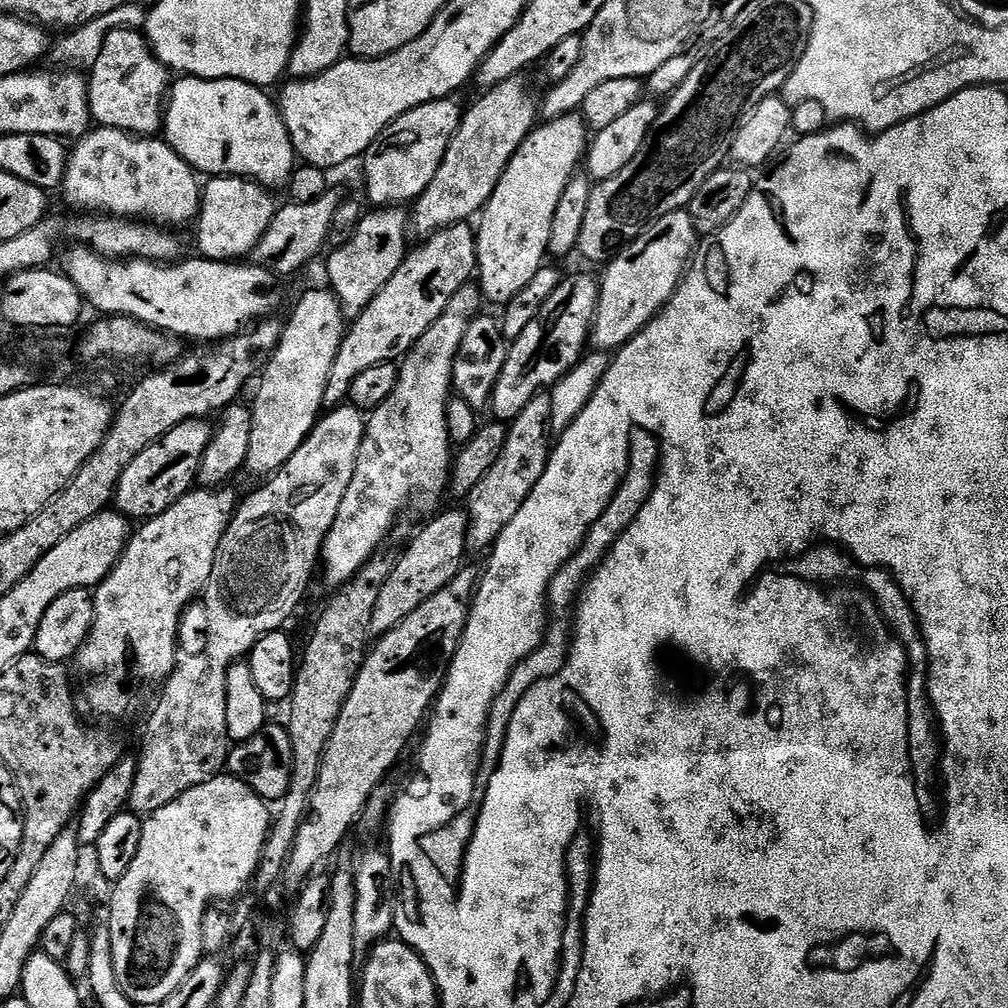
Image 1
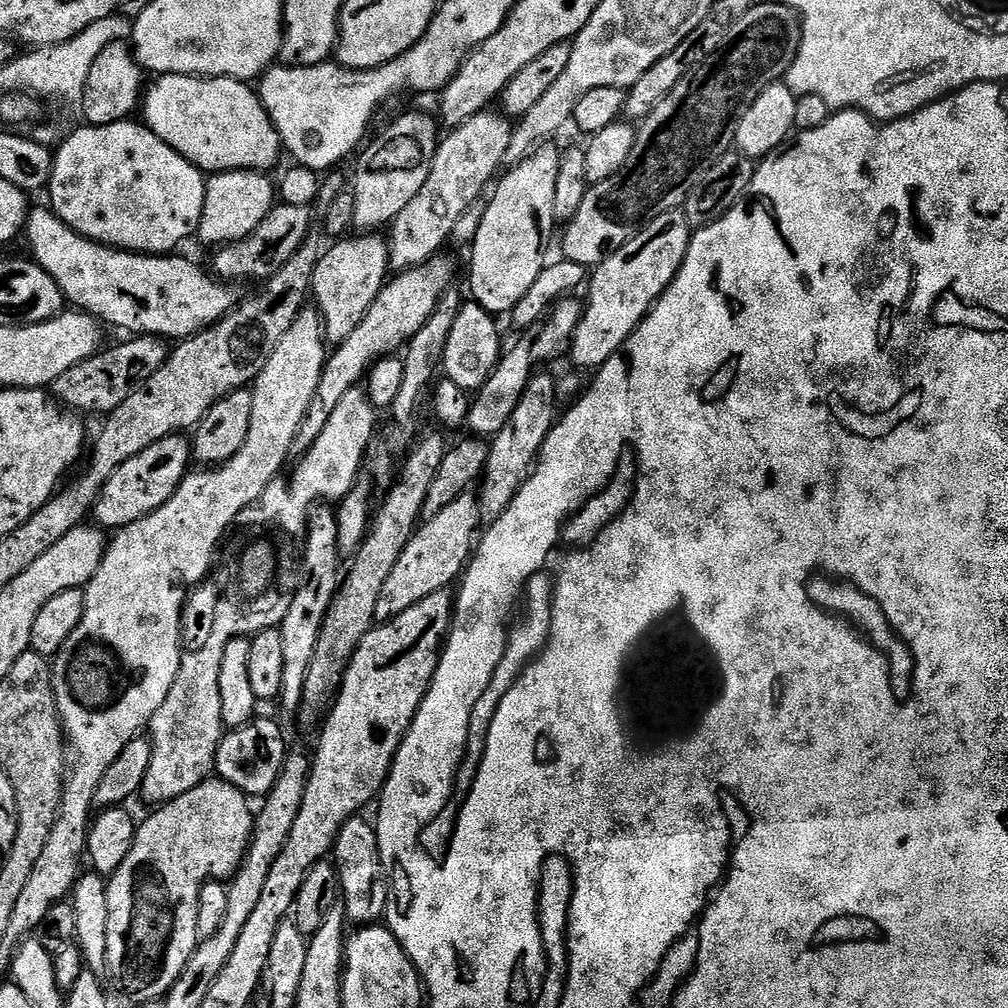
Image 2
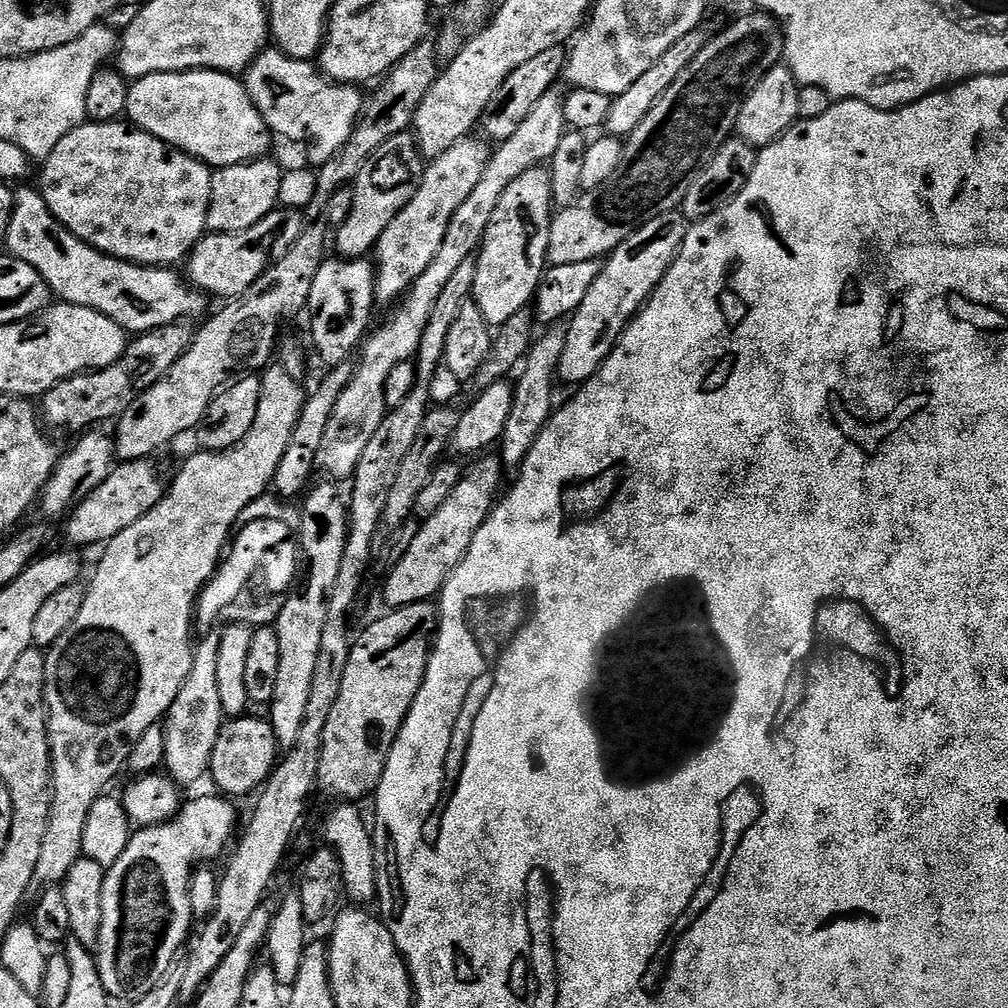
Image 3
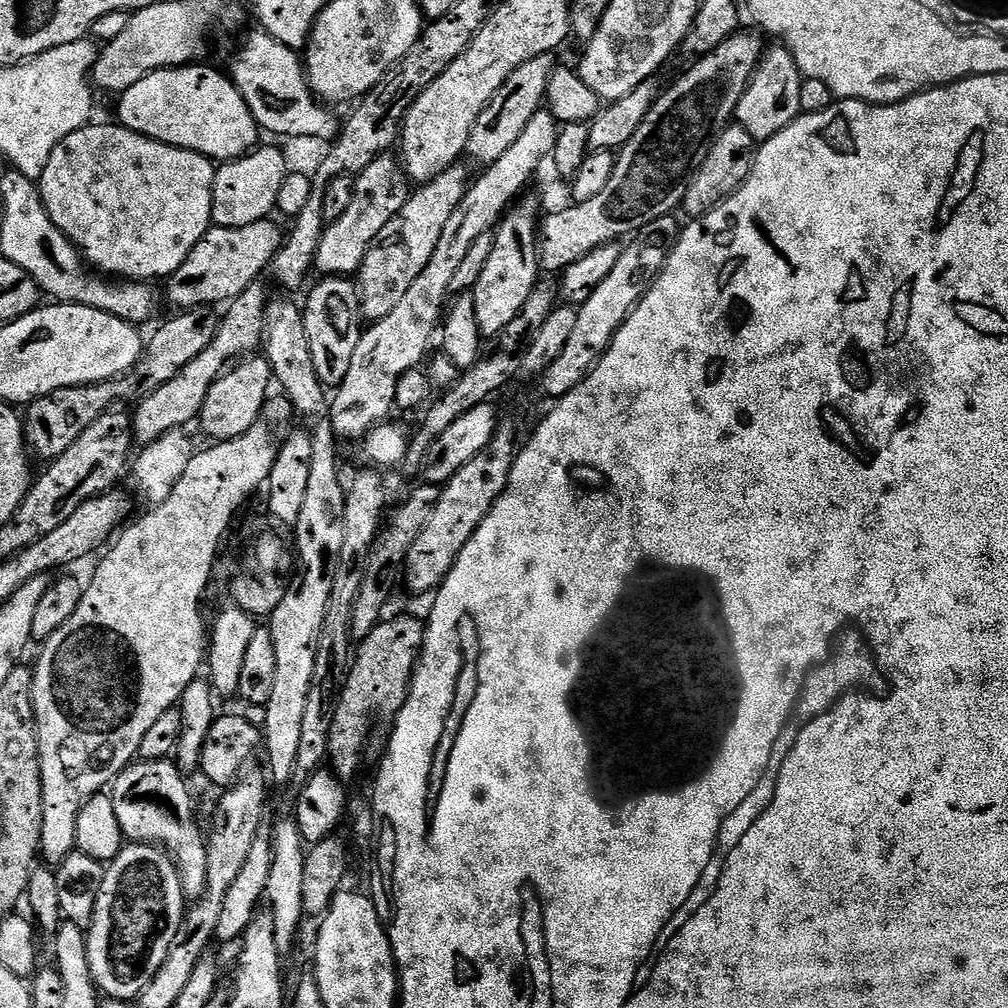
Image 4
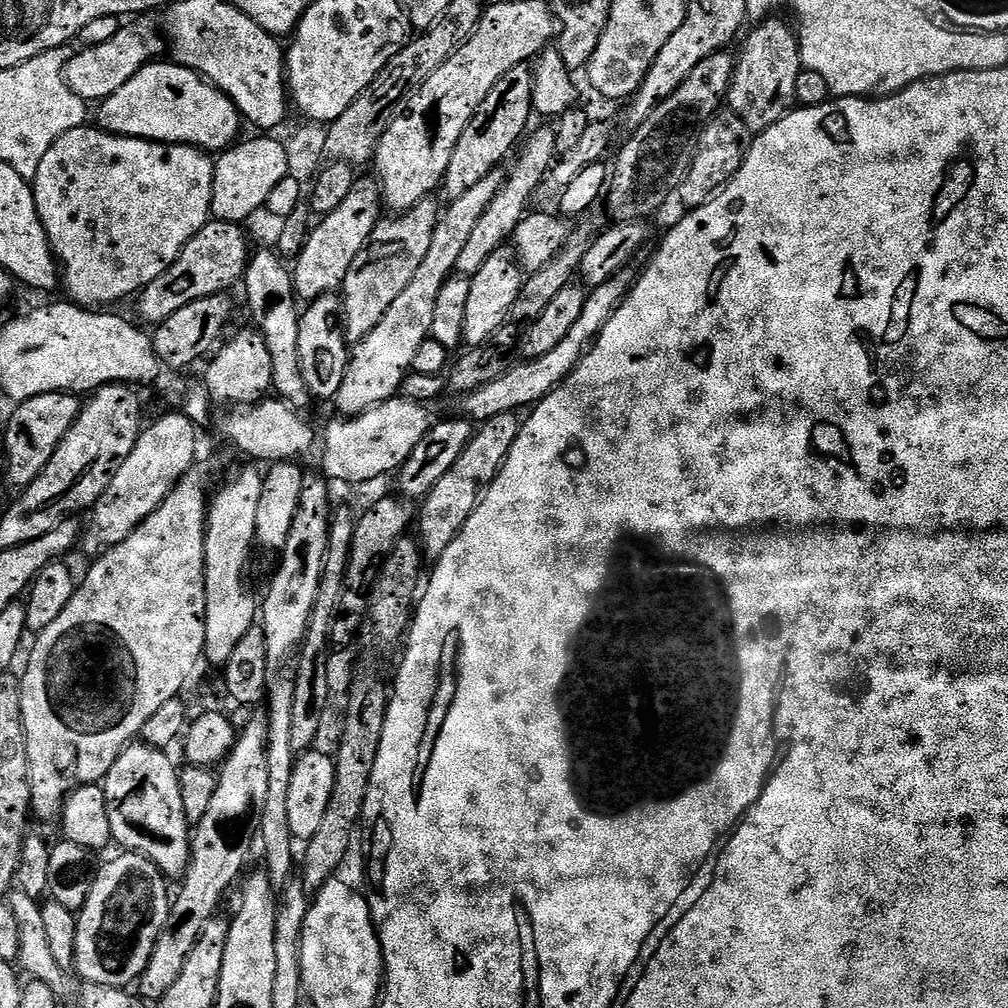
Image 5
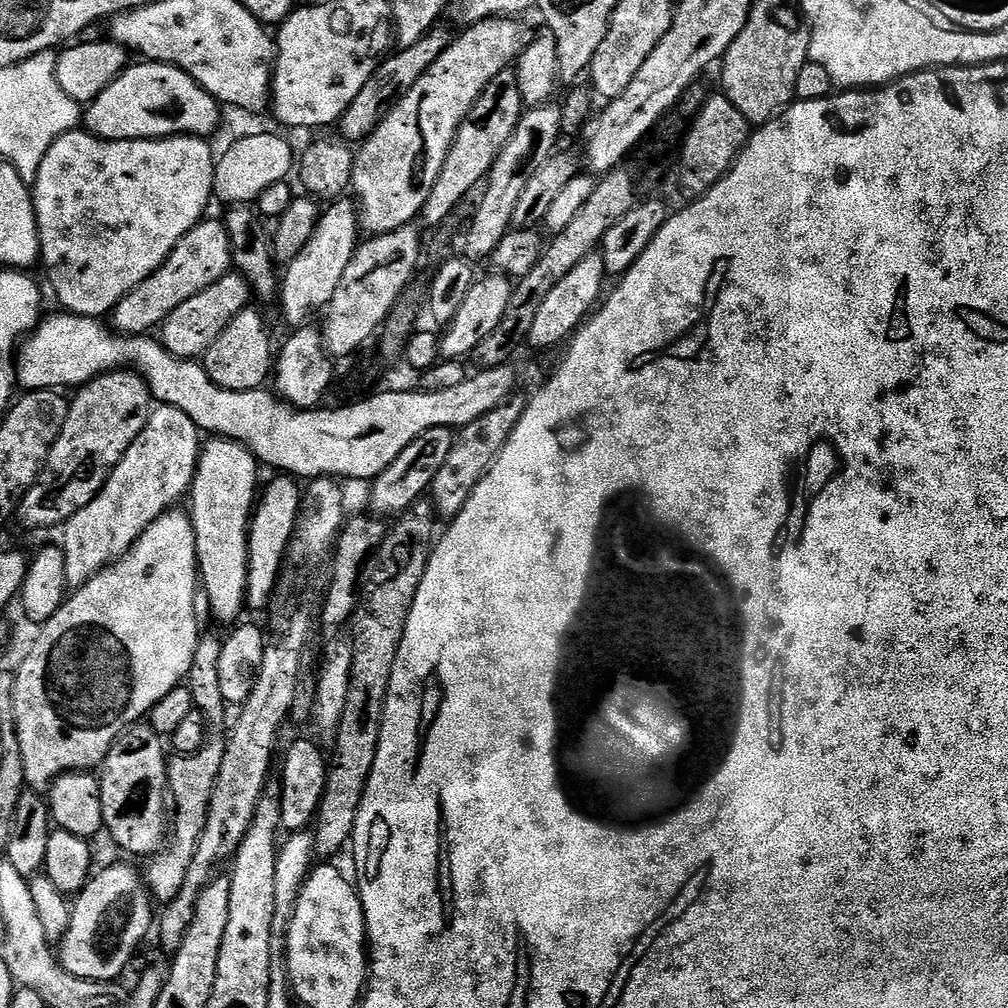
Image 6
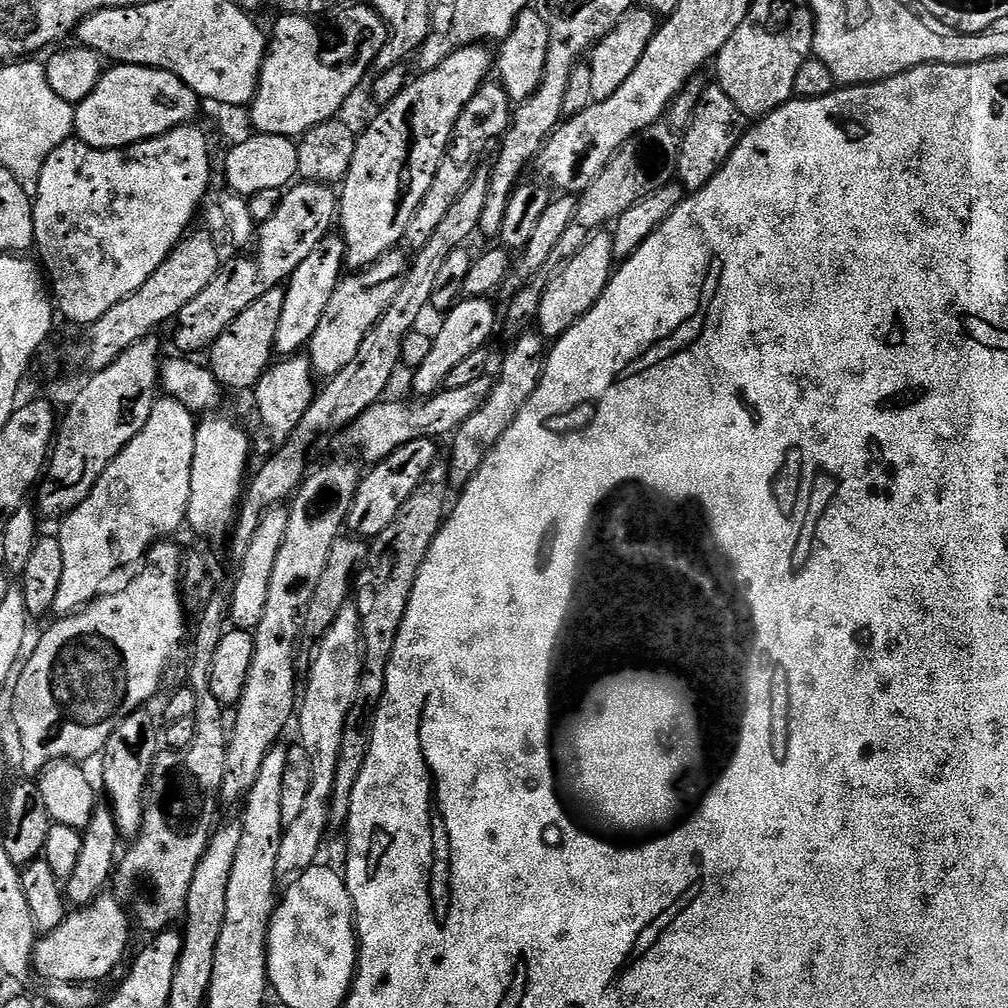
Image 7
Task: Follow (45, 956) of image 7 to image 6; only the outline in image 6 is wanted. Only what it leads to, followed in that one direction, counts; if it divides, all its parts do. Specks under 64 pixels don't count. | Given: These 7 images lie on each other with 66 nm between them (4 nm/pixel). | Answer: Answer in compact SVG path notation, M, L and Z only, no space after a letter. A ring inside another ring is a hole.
M116 864L113 868L104 868L95 873L89 879L71 905L72 917L70 926L63 940L58 945L58 959L61 966L70 974L74 974L83 980L97 982L113 982L132 964L140 943L148 936L148 931L154 928L154 901L147 883L139 871L135 872L128 864Z

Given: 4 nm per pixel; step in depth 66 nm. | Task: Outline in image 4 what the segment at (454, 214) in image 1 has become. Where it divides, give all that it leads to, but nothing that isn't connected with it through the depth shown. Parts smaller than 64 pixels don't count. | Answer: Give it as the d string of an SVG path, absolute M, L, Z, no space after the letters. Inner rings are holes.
M460 166L446 168L427 184L419 185L409 195L406 206L402 206L402 210L398 210L386 226L382 226L378 238L369 244L358 273L360 310L365 321L375 322L386 318L386 314L398 306L406 290L410 290L410 282L426 270L426 262L430 262L430 254L434 254L434 246L438 246L438 238L442 238L446 222L450 222L450 214L458 210L458 202L462 202L468 193L469 183L470 176Z

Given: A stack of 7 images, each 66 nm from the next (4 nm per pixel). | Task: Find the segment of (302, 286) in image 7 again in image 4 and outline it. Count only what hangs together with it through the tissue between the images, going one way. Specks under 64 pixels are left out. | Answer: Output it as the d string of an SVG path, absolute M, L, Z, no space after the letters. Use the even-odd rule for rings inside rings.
M385 154L370 162L370 166L366 166L366 170L362 170L355 177L354 198L350 198L350 207L346 209L346 214L325 227L316 251L315 271L345 278L359 273L369 244L374 238L378 238L382 226L386 226L386 222L390 222L390 218L394 218L394 214L398 214L398 210L406 206L409 195L408 174L395 155Z

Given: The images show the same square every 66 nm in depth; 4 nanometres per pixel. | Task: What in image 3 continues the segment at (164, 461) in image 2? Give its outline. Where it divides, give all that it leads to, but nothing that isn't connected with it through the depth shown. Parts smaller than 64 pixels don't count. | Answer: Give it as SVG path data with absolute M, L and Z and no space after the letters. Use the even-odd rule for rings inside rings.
M152 458L142 460L125 460L117 463L112 472L85 500L81 500L67 517L64 532L71 547L88 548L91 544L103 545L113 540L126 526L134 526L150 510L158 506L164 497L166 484L160 481L160 468Z

